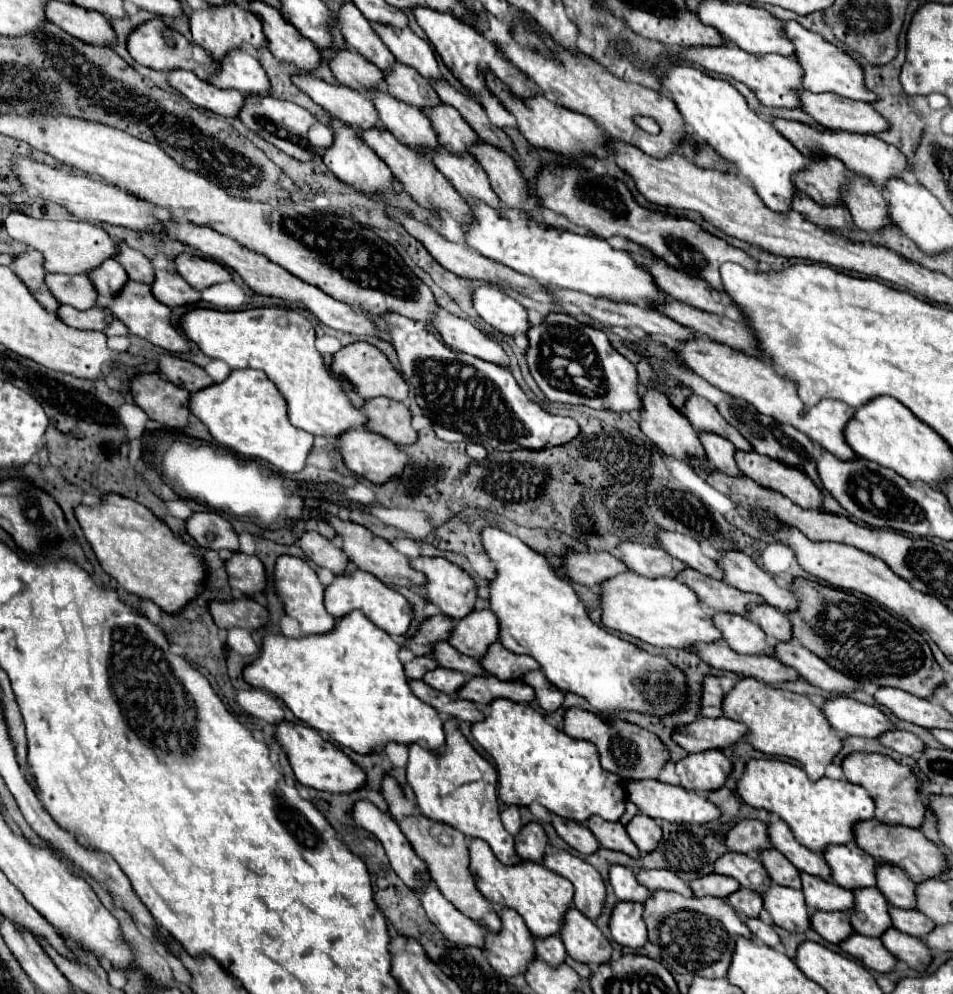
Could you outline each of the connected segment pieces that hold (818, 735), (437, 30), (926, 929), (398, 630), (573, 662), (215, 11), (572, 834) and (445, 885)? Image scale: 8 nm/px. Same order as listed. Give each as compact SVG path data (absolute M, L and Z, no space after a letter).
M742 679L724 699L724 715L744 723L750 729L748 743L766 753L782 755L798 761L812 781L824 777L824 769L834 761L842 749L842 737L832 729L824 711L816 707L806 695L774 689L756 679Z
M414 7L412 9L418 25L424 29L424 33L428 35L430 43L434 45L434 49L438 51L438 55L442 57L442 61L446 63L446 67L452 71L452 75L464 85L468 87L474 95L480 95L482 91L490 93L484 85L484 75L488 71L492 71L496 77L502 77L504 83L508 83L508 87L512 89L512 93L516 97L532 97L534 91L530 87L526 87L524 79L520 79L518 75L510 73L512 63L508 59L502 57L502 53L498 51L498 47L494 47L494 43L490 39L486 39L484 35L480 35L476 29L472 29L470 25L462 23L460 19L456 19L450 13L442 13L430 7Z
M892 907L890 915L892 915L892 921L894 921L896 929L904 931L906 935L914 935L918 939L924 939L936 927L936 923L930 921L920 911L902 911L902 909Z
M356 569L352 573L346 573L346 575L338 575L336 581L330 587L326 587L324 605L326 605L328 613L336 619L342 619L350 611L358 609L372 623L376 623L380 629L384 629L386 633L390 633L394 637L404 637L410 629L410 623L412 623L410 603L398 591L386 587L382 581L374 579L374 575L368 575L366 571L360 571L360 569Z
M494 527L482 531L482 541L486 555L498 567L496 579L490 581L490 607L500 619L500 643L514 653L534 657L542 665L542 671L550 683L562 691L572 691L584 697L596 715L610 717L618 711L638 711L650 715L650 703L646 703L646 695L638 691L638 679L642 679L642 671L674 671L674 665L664 657L654 657L642 651L634 643L624 641L594 623L578 599L572 583L550 565L546 555L536 553L518 537L512 537Z
M222 3L222 5L212 5L208 9L192 11L192 15L190 15L190 31L192 31L194 43L204 47L206 51L210 49L214 59L220 59L230 49L240 49L242 43L250 43L256 49L266 45L266 37L262 33L260 19L254 13L250 13L246 7L238 5L238 3Z
M552 815L552 823L556 833L582 855L592 855L600 847L598 839L592 835L588 827L578 827L578 823L566 823L564 819L558 819L556 815Z
M386 777L382 783L382 795L388 801L390 807L390 815L394 817L394 821L400 825L400 829L404 831L404 835L408 837L408 841L412 843L416 855L420 859L426 861L428 865L428 873L432 877L432 881L436 883L436 887L440 889L440 893L450 899L450 903L462 911L466 917L470 917L472 921L484 925L488 931L500 931L502 929L502 921L498 911L494 909L494 905L490 901L484 899L484 895L478 891L474 877L470 873L470 855L468 855L468 839L456 831L450 829L448 825L430 821L426 817L414 817L414 807L410 803L410 799L402 793L402 789L398 787L398 783L392 777Z

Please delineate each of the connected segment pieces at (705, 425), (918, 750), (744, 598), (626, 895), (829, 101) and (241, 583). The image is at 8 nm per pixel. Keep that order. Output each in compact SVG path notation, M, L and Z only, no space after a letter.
M694 393L688 395L682 413L696 429L704 429L704 431L712 431L716 435L722 435L730 443L734 443L736 449L742 449L742 451L752 449L750 443L746 443L746 439L742 439L742 435L734 427L730 427L730 423L726 423L722 419L718 409L708 399L704 399L700 395L694 395Z
M902 729L890 731L890 735L882 735L882 739L878 739L878 741L902 755L908 755L908 757L918 757L928 749L924 745L924 741L920 741L914 733L902 731Z
M686 569L678 575L696 595L702 599L704 605L708 605L714 611L734 613L734 615L748 615L748 609L752 605L762 605L764 599L754 593L744 593L736 587L730 587L724 581L714 581L694 569Z
M622 865L610 867L610 885L614 887L614 893L620 901L632 901L632 903L646 903L646 899L652 895L644 885L636 881L636 873Z
M802 91L802 109L812 115L820 125L828 129L840 129L850 133L882 133L888 131L888 121L878 115L870 103L852 101L836 93L810 93Z
M238 551L228 559L226 571L230 587L238 589L246 597L262 593L266 589L266 569L258 557L250 557Z

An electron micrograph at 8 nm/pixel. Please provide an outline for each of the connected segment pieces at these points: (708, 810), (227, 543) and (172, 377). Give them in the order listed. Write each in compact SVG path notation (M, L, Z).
M646 779L646 781L638 781L638 783L628 783L626 789L628 789L628 799L632 803L636 803L636 807L652 819L684 823L684 825L706 825L720 817L720 809L714 803L710 803L708 799L704 799L702 795L698 795L694 791L686 791L684 787L674 787L674 785L668 785L662 781Z
M194 513L192 519L188 519L188 533L196 539L200 547L206 549L228 549L228 551L238 551L238 533L234 527L218 513Z
M162 355L158 365L160 365L160 371L168 377L168 381L172 381L174 385L178 385L190 393L196 393L214 383L214 379L202 367L198 367L190 361L184 361L176 355Z

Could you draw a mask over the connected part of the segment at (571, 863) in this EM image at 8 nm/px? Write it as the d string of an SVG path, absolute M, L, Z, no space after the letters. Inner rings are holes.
M556 851L544 857L544 867L562 875L574 885L574 907L580 913L592 921L602 915L606 903L606 887L600 873L590 867L590 863L570 855L568 851Z

